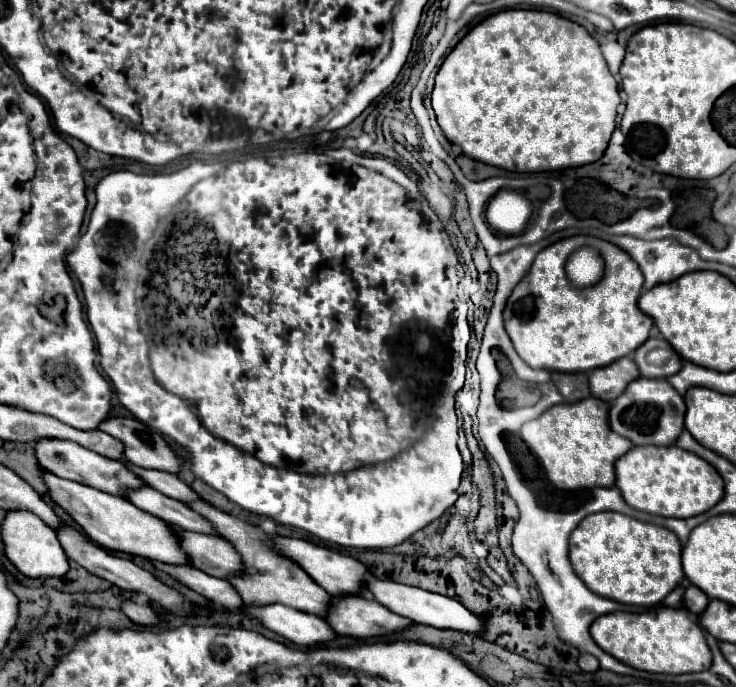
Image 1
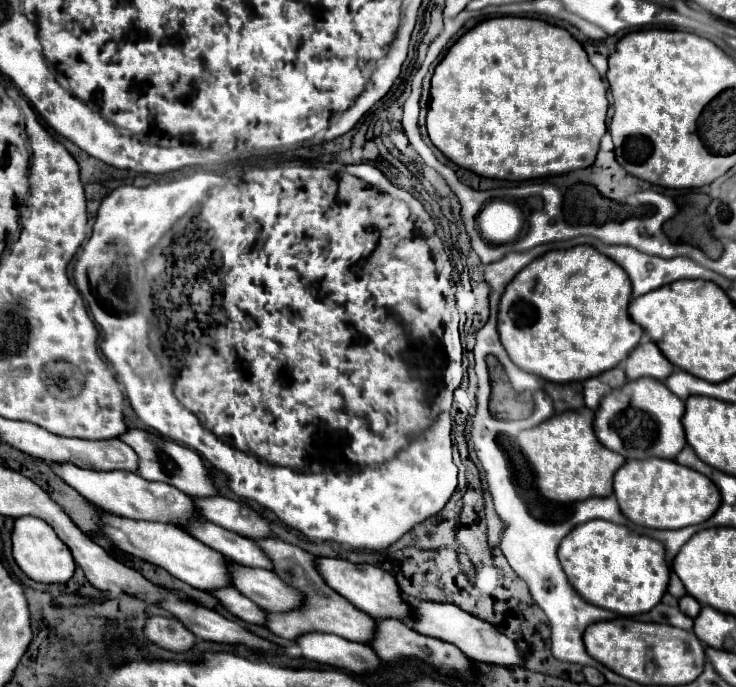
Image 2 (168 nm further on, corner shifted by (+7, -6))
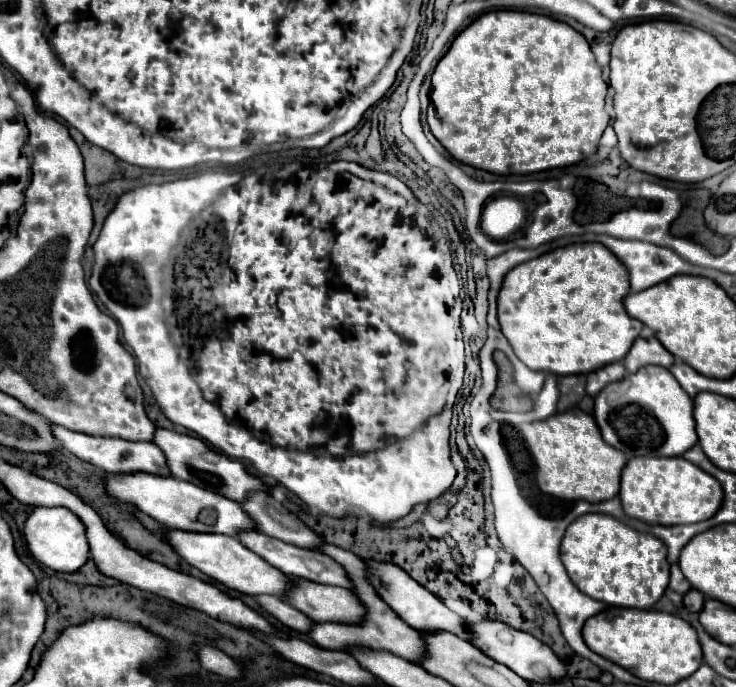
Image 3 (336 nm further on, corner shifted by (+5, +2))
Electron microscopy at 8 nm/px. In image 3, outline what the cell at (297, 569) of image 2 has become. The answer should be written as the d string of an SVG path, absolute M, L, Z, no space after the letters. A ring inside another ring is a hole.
M322 544L316 548L316 552L330 556L334 562L338 562L344 570L348 580L352 582L352 592L356 594L356 598L362 602L364 606L364 616L358 622L352 624L342 624L342 622L312 622L312 626L308 628L308 636L310 640L314 640L318 646L322 648L334 648L334 650L346 650L346 644L370 644L370 648L382 648L382 650L390 650L396 656L402 656L404 660L410 662L418 662L422 656L422 634L414 628L410 628L406 622L402 622L388 604L384 604L380 600L380 596L374 592L374 588L366 582L366 568L364 568L364 560L354 556L352 552L346 552L338 546L332 544Z

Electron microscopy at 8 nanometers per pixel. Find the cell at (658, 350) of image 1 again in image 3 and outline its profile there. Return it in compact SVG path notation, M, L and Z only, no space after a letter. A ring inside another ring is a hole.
M638 338L630 352L626 354L624 358L624 364L626 364L626 370L630 374L638 372L638 368L642 366L648 366L648 364L658 364L658 366L664 366L664 368L670 368L674 362L674 356L670 352L666 352L666 348L662 348L660 340L658 338Z

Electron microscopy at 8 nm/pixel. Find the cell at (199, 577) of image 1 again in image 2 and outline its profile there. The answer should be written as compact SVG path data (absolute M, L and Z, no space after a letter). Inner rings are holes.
M222 588L212 592L232 614L236 614L238 618L242 618L244 622L252 622L252 624L262 624L264 626L264 610L254 604L252 600L248 600L244 594L236 592L236 588Z

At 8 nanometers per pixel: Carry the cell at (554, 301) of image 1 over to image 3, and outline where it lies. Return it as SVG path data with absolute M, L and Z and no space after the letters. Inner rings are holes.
M568 244L530 262L512 268L498 296L498 320L514 354L530 368L552 374L588 374L606 364L622 360L642 330L642 322L628 316L624 298L630 292L626 266L602 244Z

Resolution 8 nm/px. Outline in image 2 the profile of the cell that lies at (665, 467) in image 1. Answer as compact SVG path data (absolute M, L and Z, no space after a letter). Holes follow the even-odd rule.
M646 458L646 460L628 460L614 476L614 494L618 498L620 510L628 520L638 526L676 530L708 520L720 506L720 490L712 480L676 464L674 460Z

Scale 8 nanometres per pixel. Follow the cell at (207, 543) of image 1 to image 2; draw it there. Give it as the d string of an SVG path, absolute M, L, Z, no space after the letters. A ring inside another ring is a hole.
M232 564L232 584L266 612L290 612L300 606L300 592L292 592L270 570Z

